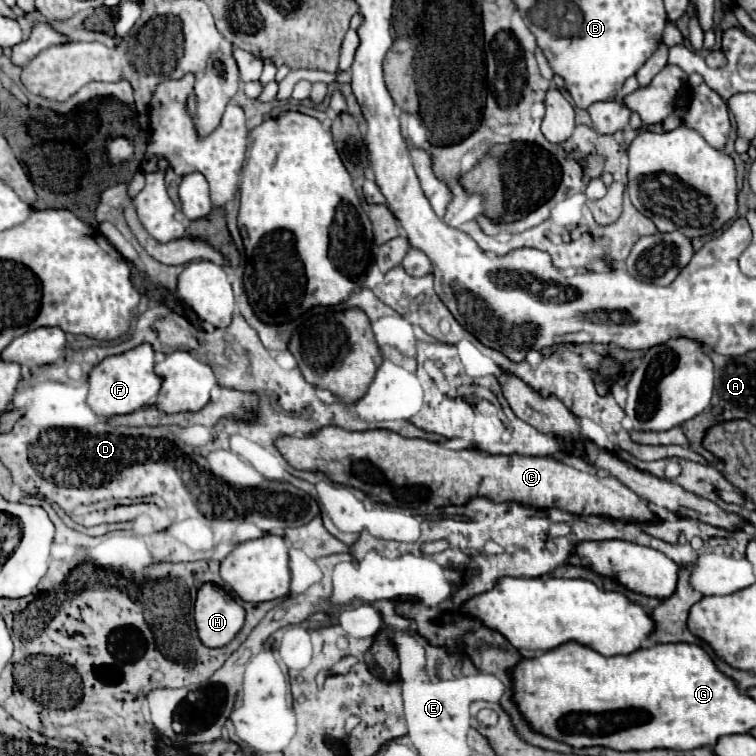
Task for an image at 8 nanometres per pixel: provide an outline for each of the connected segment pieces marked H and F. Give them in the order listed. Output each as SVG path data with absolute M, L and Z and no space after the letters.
M207 583L197 593L195 625L205 647L225 647L243 627L243 619L243 607L225 589Z
M141 343L135 349L129 349L125 353L105 357L89 373L87 403L101 417L131 413L147 403L153 403L161 385L163 385L163 377L155 373L155 349L149 343Z

